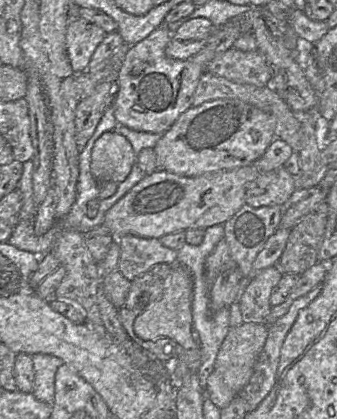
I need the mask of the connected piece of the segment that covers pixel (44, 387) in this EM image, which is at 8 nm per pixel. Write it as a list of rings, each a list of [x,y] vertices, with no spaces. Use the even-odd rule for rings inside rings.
[[[49,354],[30,355],[33,361],[34,383],[32,394],[39,401],[52,403],[55,393],[55,374],[64,362]]]

